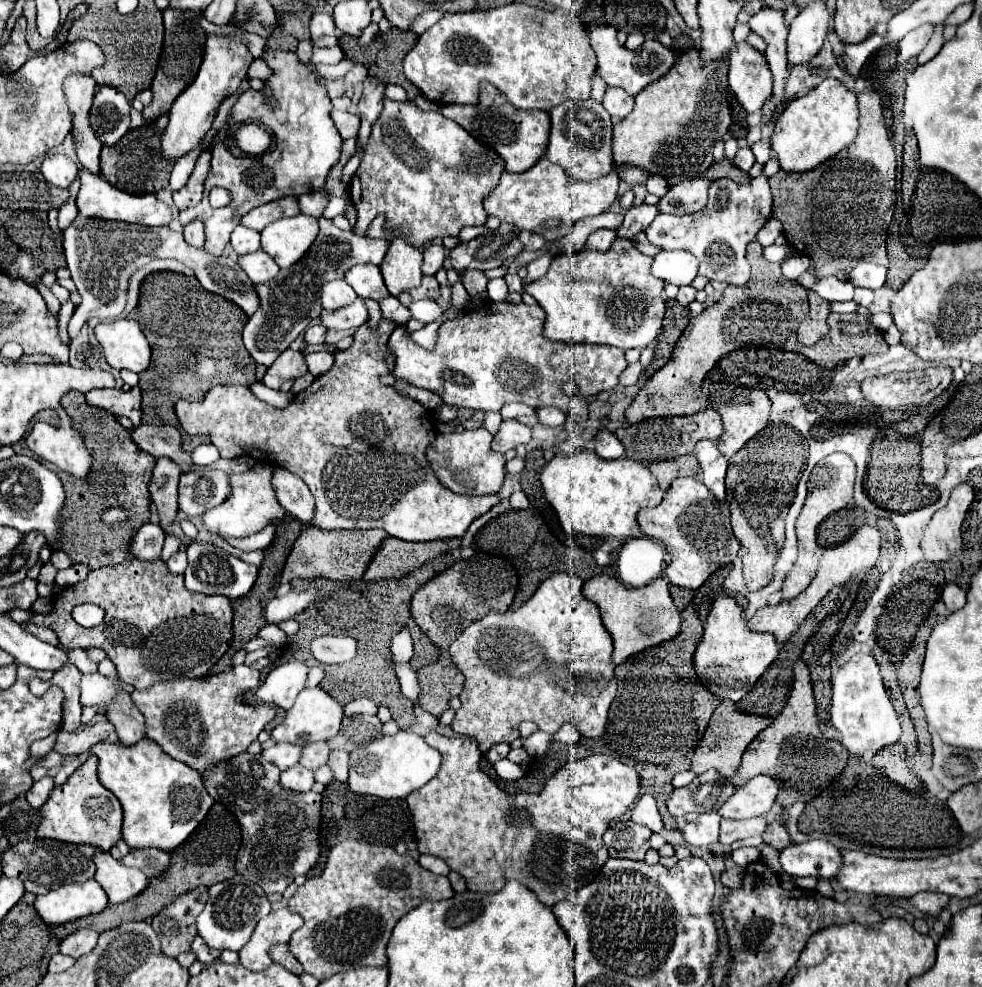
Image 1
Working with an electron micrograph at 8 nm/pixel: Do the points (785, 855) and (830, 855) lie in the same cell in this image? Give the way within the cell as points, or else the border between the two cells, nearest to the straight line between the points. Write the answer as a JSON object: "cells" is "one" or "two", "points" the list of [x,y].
{"cells":"one","points":[[790,850]]}

